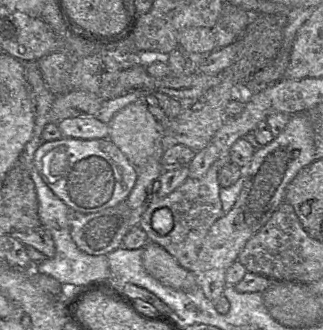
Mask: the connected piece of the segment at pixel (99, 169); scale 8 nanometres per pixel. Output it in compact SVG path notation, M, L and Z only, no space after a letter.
M108 139L41 142L34 154L34 166L52 193L82 214L97 213L125 201L137 180L137 168Z

